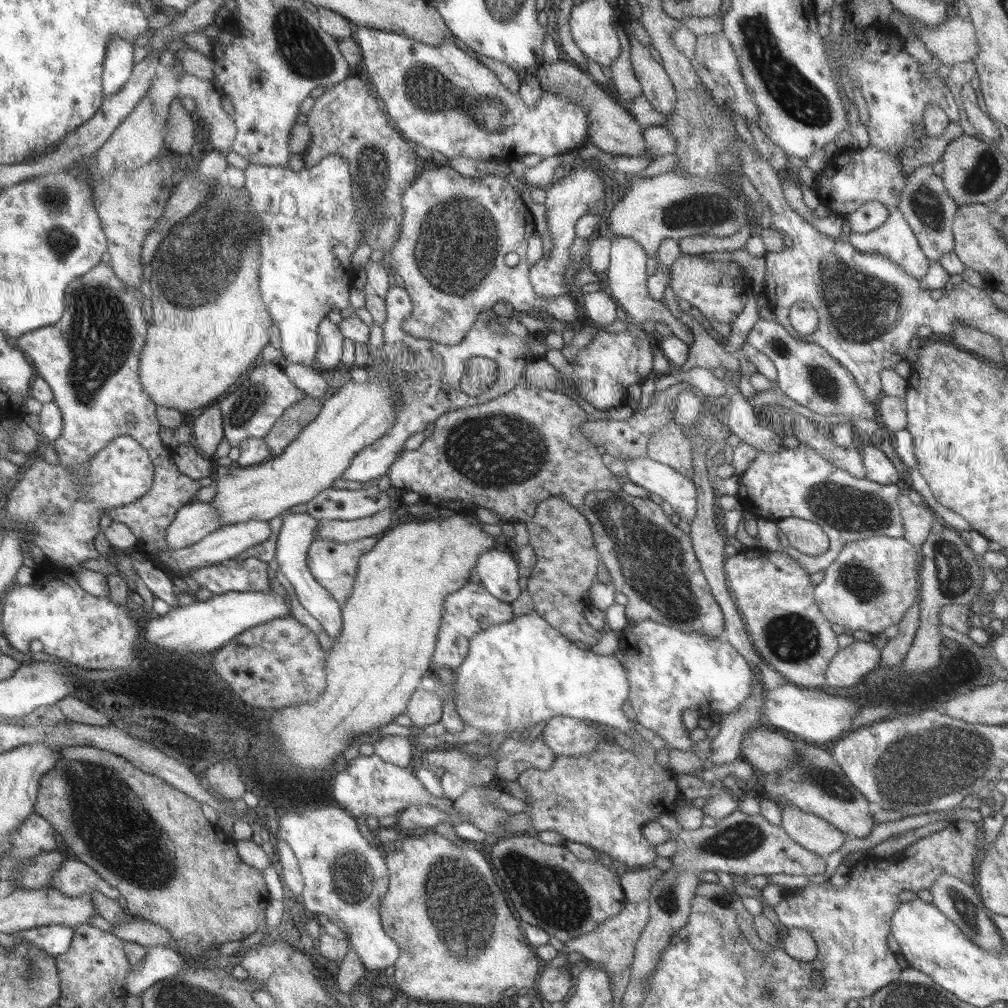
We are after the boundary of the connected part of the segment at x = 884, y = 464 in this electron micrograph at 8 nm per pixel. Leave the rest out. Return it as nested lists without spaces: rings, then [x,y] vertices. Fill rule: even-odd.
[[[869,442],[859,445],[861,451],[862,465],[867,472],[866,478],[881,485],[896,485],[901,479],[894,464],[877,444]]]

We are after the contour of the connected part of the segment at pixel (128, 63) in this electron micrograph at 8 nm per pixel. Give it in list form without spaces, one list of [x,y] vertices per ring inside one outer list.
[[[112,37],[111,41],[108,41],[106,58],[103,60],[105,100],[127,84],[134,68],[133,44],[125,38]]]

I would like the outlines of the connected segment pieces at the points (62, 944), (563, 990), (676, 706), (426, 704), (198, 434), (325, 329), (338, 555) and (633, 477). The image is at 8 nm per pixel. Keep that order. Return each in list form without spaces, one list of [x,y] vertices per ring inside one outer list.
[[[42,926],[30,930],[13,933],[13,940],[33,942],[34,946],[48,952],[48,956],[58,956],[65,953],[71,945],[75,929],[71,926]]]
[[[546,966],[540,977],[537,977],[536,990],[540,992],[542,1000],[549,1005],[566,998],[572,986],[572,977],[566,967],[552,968]]]
[[[646,620],[640,622],[628,622],[628,627],[624,630],[620,630],[620,650],[622,650],[622,656],[626,660],[626,665],[624,668],[627,672],[628,682],[630,682],[630,695],[629,701],[633,709],[636,712],[638,722],[644,725],[646,728],[658,732],[664,740],[666,740],[666,746],[668,749],[677,749],[680,751],[688,751],[694,749],[694,743],[692,743],[689,737],[689,731],[686,729],[682,723],[682,712],[683,710],[690,709],[696,710],[700,716],[710,717],[716,713],[722,713],[724,715],[732,712],[742,704],[745,700],[750,698],[752,695],[752,670],[750,670],[750,665],[748,662],[732,647],[728,642],[722,641],[722,638],[718,637],[706,637],[702,633],[682,633],[682,630],[674,629],[668,627],[664,624],[658,622]]]
[[[416,690],[405,714],[413,722],[414,729],[423,729],[438,722],[443,715],[443,700],[439,692]]]
[[[214,403],[212,406],[205,407],[202,414],[192,422],[192,444],[199,450],[200,454],[206,457],[214,456],[218,444],[224,440],[223,414],[218,406],[218,403]]]
[[[329,318],[319,324],[320,352],[317,353],[315,367],[321,370],[331,370],[339,362],[343,355],[343,343],[345,336],[340,333],[339,326]]]
[[[316,534],[316,538],[311,542],[311,548],[309,549],[307,557],[310,572],[341,606],[344,606],[344,603],[352,594],[359,558],[363,554],[370,552],[382,535],[383,534],[378,534],[370,538],[362,538],[360,540],[342,543],[336,542],[335,540],[324,540],[323,538],[319,538]]]
[[[617,456],[626,460],[627,476],[634,484],[662,496],[679,512],[681,520],[690,524],[696,512],[696,485],[673,468],[647,456]]]

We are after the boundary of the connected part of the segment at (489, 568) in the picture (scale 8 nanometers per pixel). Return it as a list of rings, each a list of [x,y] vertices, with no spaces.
[[[492,549],[479,557],[474,572],[482,586],[498,600],[513,602],[520,596],[519,563],[509,553]]]

